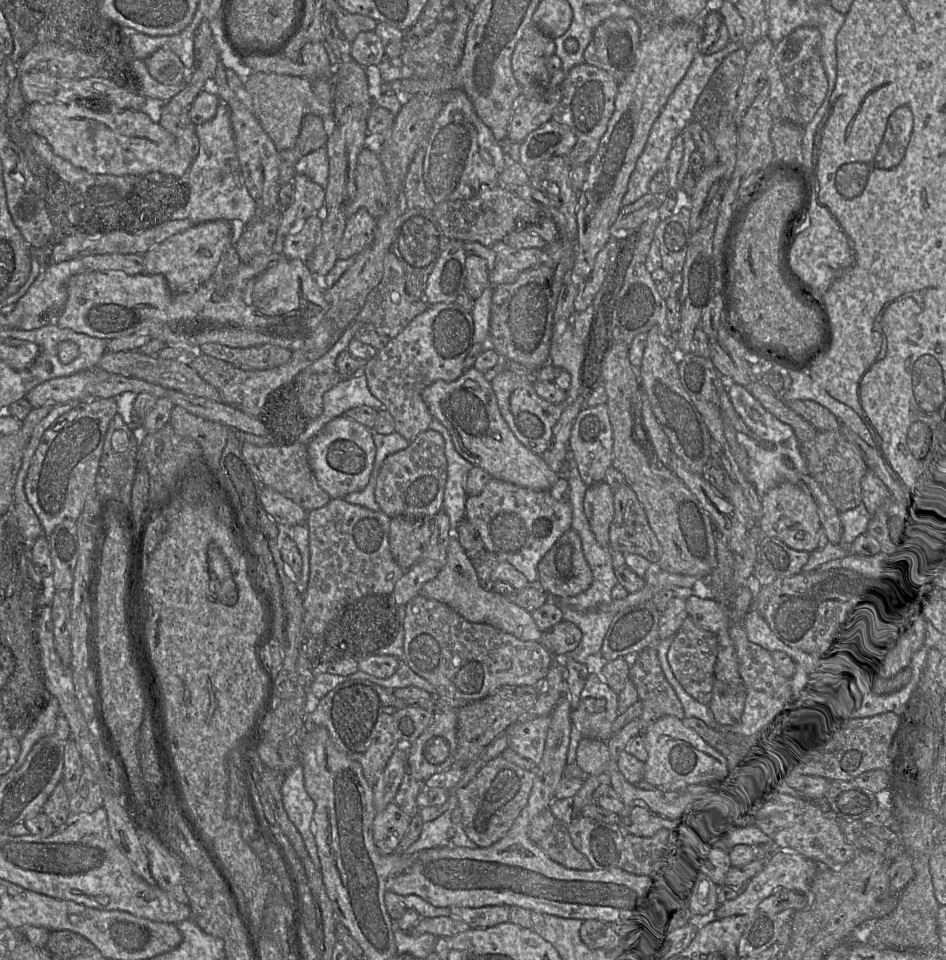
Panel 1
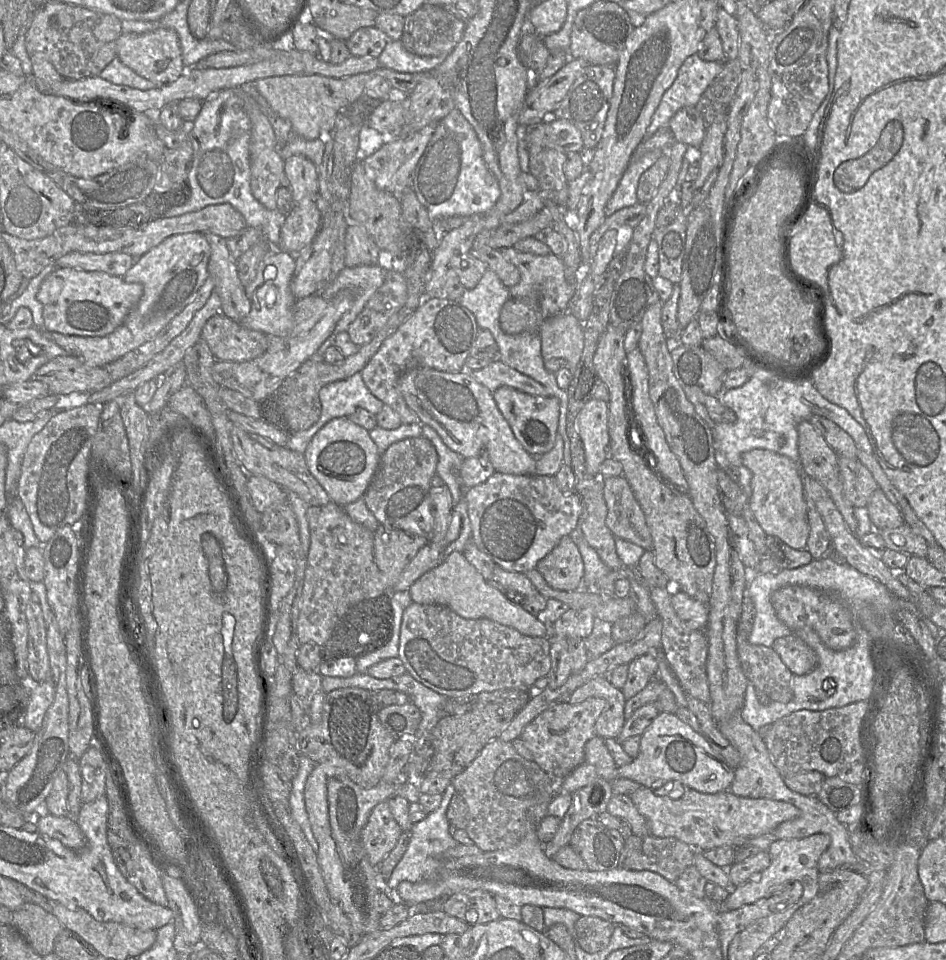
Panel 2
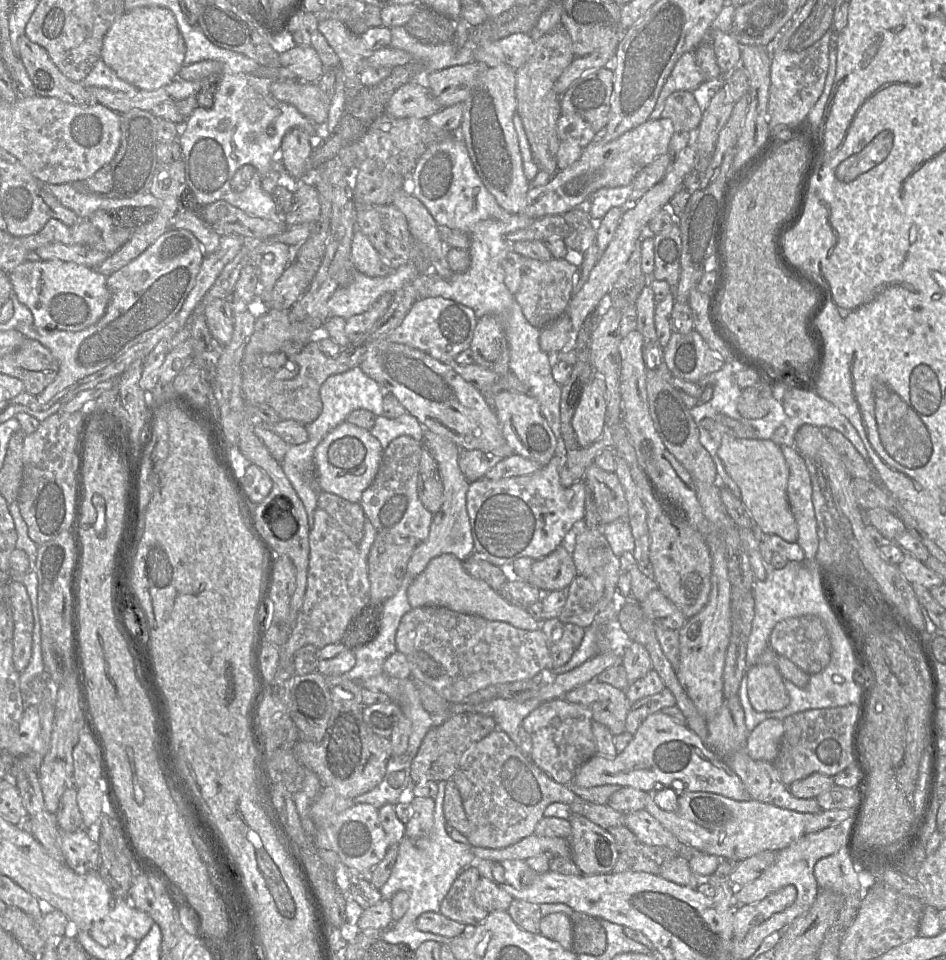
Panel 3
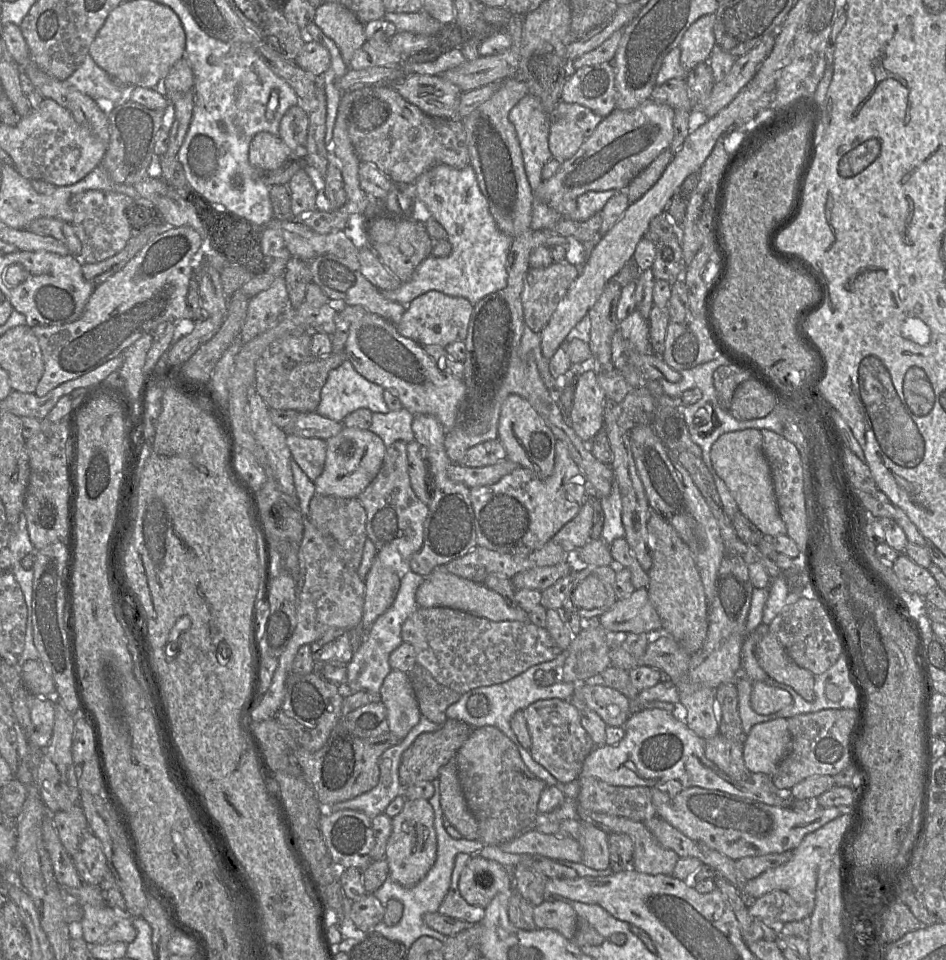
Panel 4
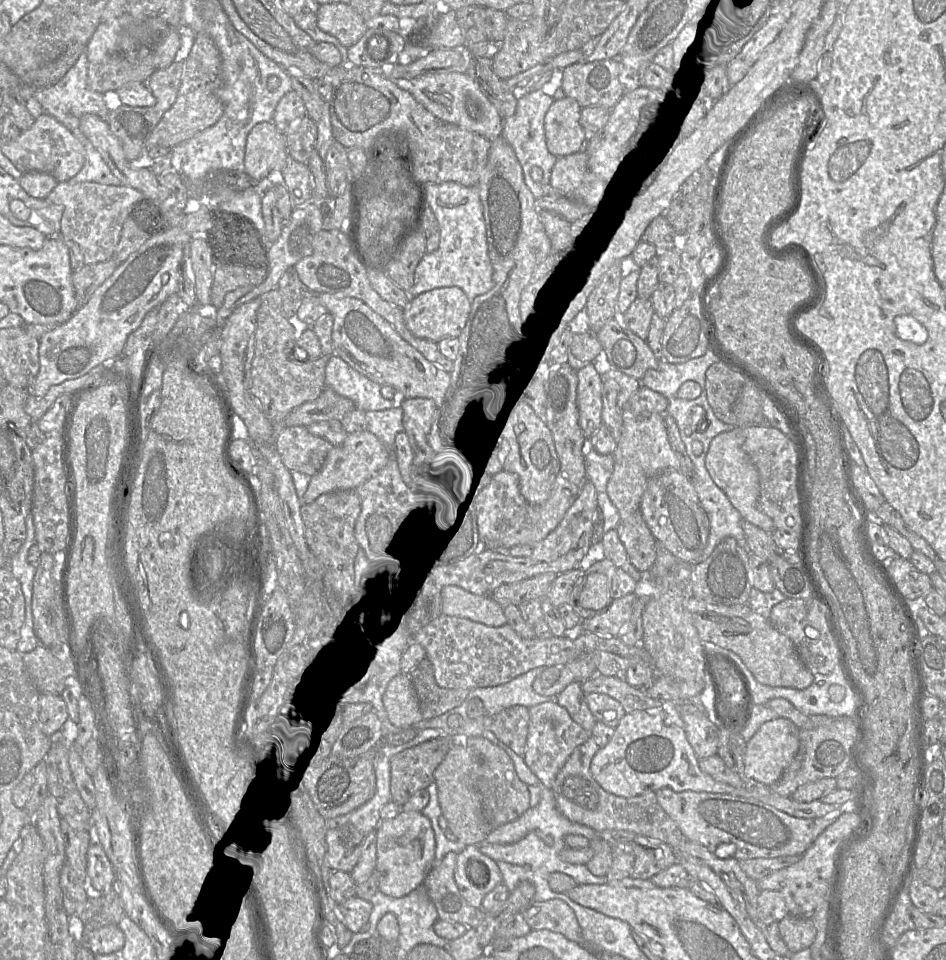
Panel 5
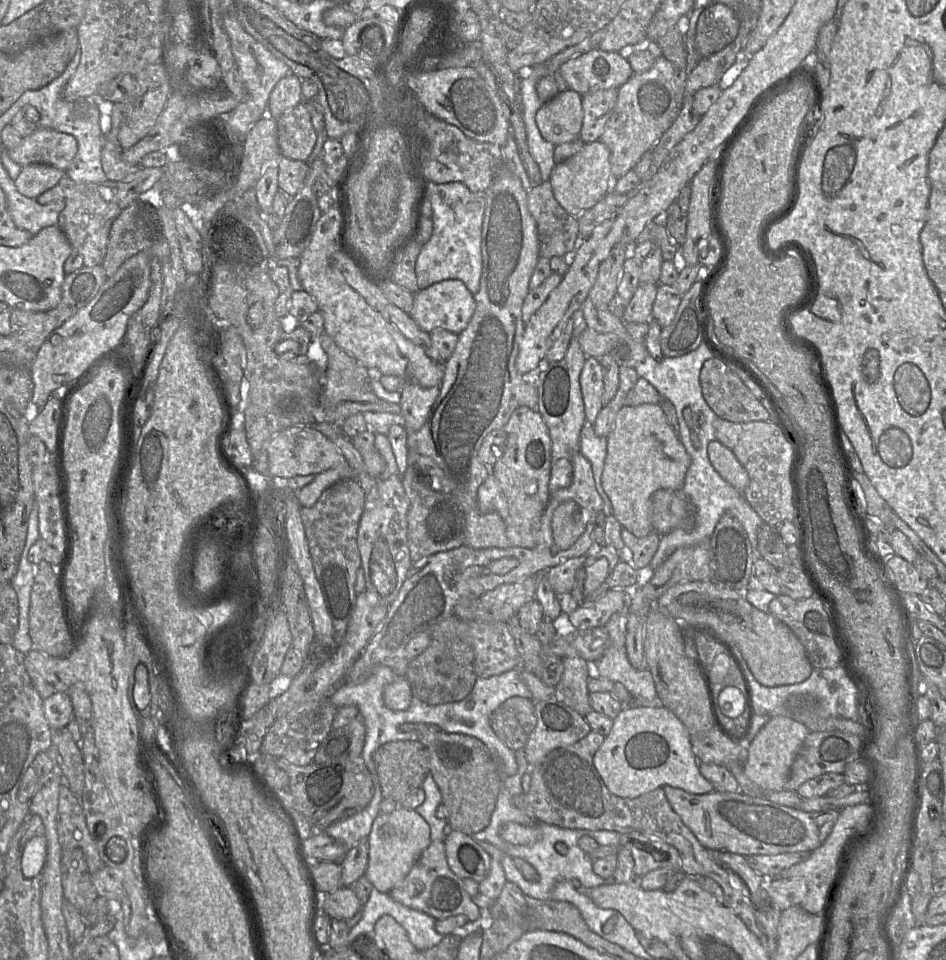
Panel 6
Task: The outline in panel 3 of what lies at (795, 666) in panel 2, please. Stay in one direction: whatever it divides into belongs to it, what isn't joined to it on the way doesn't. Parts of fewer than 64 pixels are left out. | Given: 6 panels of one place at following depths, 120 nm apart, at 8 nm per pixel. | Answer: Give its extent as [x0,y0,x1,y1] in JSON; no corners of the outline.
[769,615,830,675]

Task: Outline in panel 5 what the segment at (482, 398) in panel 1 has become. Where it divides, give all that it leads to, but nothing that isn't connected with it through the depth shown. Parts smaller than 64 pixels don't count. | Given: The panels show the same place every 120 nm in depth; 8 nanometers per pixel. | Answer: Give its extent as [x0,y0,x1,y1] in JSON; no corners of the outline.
[316,293,451,408]

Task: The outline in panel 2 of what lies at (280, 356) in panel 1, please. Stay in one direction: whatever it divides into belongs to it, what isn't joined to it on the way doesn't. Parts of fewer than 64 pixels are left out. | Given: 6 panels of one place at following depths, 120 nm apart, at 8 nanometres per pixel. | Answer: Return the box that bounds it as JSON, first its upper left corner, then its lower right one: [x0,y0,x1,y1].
[201,312,268,361]

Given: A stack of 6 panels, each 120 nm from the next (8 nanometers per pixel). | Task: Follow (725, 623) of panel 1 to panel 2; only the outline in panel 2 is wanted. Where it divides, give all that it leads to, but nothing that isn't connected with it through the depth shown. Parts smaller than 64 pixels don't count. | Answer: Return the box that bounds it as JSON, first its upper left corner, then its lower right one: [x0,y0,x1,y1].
[671,592,708,630]

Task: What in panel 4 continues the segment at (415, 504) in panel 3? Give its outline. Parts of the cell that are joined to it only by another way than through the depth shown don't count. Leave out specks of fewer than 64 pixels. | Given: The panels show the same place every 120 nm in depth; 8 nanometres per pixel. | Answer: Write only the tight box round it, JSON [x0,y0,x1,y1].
[358,440,428,577]

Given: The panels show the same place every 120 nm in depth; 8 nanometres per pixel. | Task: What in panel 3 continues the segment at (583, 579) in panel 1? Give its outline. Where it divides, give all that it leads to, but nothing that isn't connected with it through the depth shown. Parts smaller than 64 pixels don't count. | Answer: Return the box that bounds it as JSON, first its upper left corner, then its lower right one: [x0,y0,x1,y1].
[529,544,578,593]

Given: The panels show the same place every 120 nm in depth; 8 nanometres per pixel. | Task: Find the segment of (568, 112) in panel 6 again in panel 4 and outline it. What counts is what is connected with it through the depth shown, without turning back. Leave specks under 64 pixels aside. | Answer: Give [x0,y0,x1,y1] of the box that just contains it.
[549,120,585,163]

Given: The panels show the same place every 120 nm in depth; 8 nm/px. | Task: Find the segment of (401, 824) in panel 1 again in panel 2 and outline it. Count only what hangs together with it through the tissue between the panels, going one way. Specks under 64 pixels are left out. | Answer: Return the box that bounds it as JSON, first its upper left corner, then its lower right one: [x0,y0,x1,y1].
[361,802,401,867]

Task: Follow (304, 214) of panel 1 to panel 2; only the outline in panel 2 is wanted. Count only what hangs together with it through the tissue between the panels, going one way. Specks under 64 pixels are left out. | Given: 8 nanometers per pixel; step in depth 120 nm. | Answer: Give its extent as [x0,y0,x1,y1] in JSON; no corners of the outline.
[284,155,318,204]

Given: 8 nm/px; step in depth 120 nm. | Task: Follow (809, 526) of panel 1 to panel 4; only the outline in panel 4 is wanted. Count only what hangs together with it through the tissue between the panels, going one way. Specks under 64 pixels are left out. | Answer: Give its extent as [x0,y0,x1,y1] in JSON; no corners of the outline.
[710,429,786,536]

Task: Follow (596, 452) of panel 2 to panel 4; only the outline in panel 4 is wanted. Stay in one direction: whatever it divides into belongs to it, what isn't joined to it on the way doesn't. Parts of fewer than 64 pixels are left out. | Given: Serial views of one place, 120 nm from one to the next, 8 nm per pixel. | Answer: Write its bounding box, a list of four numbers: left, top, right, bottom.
[568,369,606,443]

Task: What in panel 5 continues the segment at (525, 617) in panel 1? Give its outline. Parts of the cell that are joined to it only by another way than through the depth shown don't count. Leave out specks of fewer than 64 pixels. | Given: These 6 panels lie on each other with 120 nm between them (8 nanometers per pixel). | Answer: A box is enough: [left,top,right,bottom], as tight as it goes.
[440,583,506,626]

